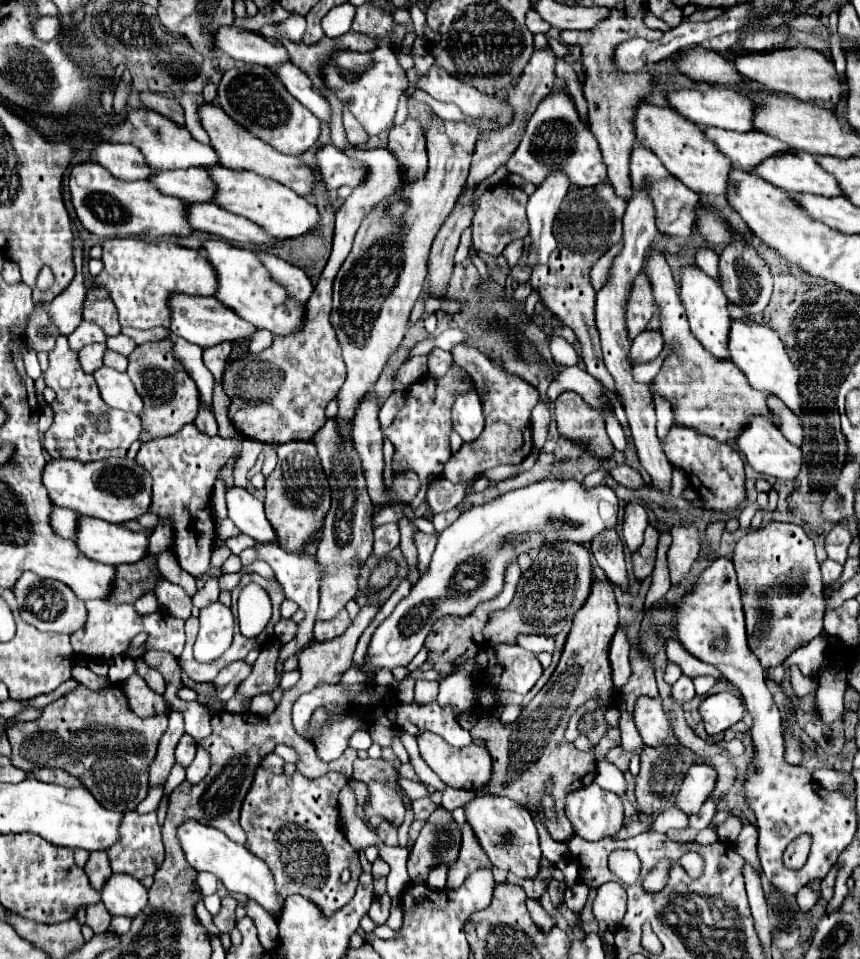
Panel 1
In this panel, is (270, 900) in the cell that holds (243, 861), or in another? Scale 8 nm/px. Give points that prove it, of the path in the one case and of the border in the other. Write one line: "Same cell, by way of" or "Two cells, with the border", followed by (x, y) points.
Same cell, by way of (263, 881)

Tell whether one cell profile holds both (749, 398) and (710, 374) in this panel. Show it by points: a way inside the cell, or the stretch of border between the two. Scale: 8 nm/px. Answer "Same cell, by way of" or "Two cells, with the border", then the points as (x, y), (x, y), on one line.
Same cell, by way of (731, 389)

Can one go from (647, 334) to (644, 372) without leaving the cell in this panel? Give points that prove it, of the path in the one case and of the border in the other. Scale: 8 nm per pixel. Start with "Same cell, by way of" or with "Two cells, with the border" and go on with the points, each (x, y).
Two cells, with the border (633, 364), (647, 363), (648, 361), (651, 361), (652, 359), (654, 359), (654, 357), (657, 357), (662, 352), (662, 349), (664, 349), (665, 346)

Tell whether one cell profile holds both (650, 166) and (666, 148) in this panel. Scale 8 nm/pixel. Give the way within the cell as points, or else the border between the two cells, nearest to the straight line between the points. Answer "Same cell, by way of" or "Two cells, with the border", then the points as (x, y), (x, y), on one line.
Two cells, with the border (635, 140), (651, 149), (658, 156), (658, 159), (662, 161), (663, 166), (676, 179), (686, 184), (686, 186)

